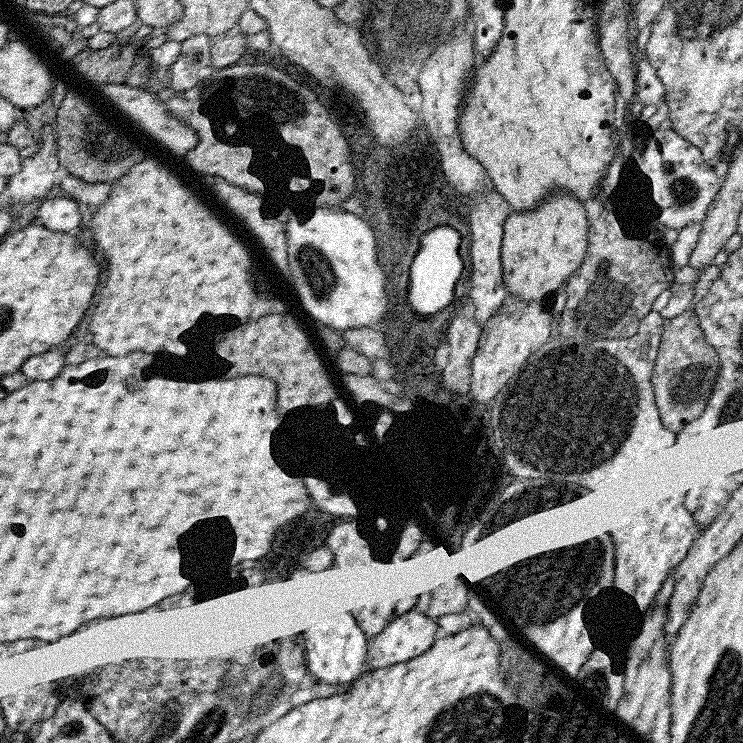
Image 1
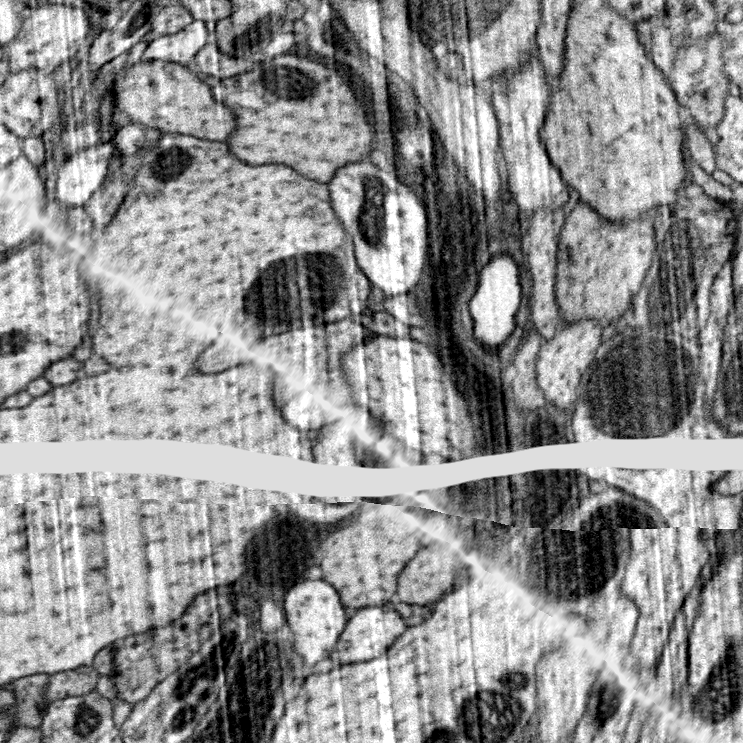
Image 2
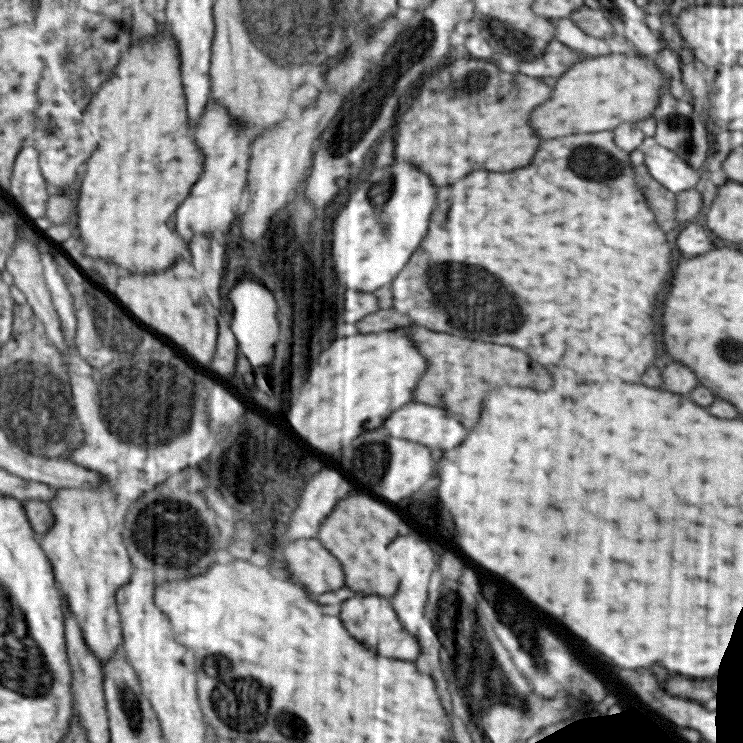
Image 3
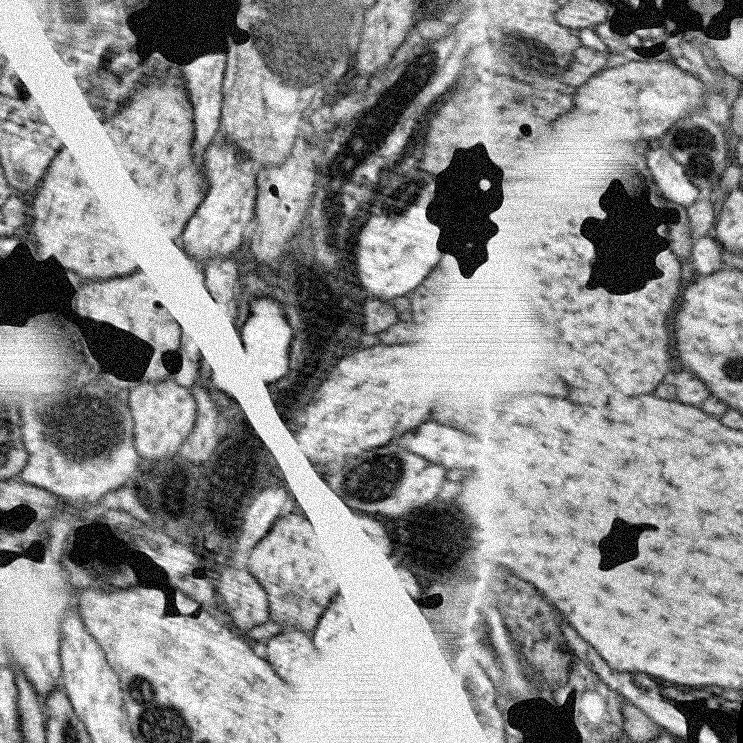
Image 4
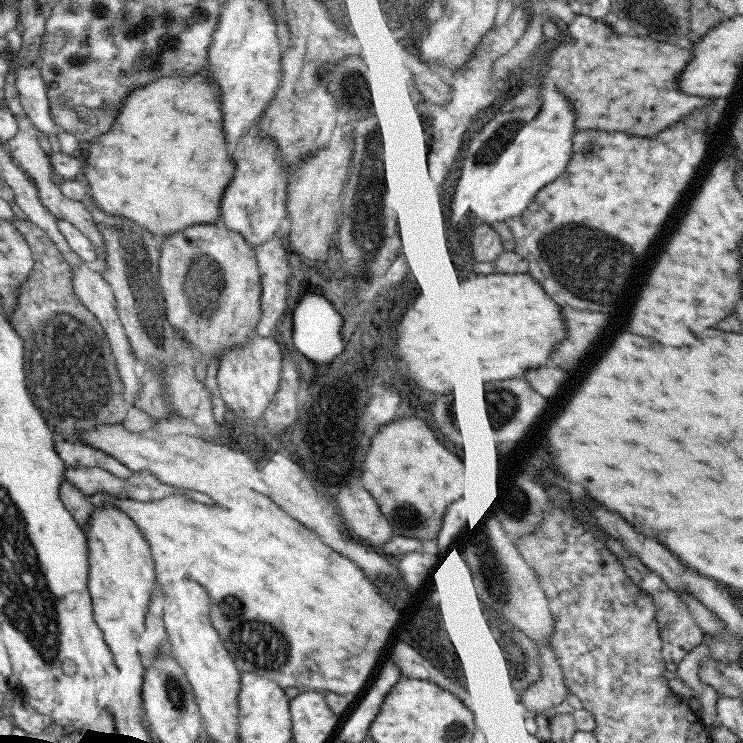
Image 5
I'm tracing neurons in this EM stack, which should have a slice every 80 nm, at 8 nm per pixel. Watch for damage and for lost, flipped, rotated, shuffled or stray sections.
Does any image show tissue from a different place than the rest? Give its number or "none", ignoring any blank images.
none

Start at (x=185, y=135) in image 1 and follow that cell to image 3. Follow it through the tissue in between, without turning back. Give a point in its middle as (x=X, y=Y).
(x=597, y=93)

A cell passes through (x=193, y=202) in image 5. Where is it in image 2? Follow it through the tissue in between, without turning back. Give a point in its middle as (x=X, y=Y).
(x=615, y=129)

